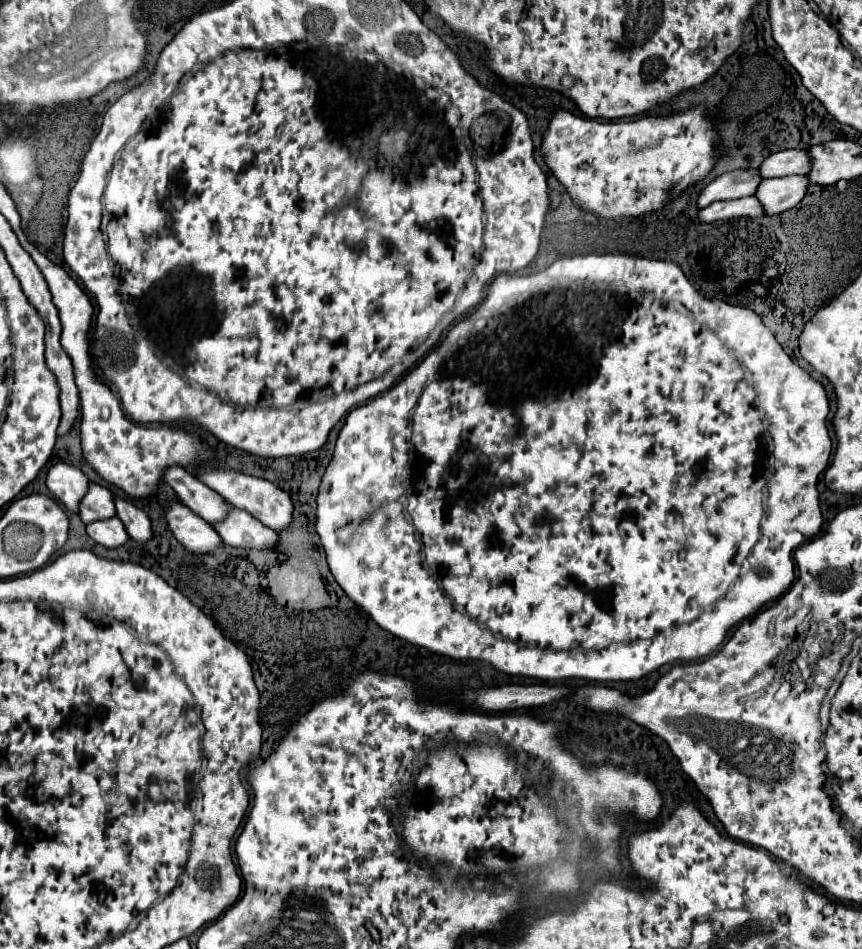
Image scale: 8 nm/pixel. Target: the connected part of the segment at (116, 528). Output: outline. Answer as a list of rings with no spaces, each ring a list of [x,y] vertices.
[[[116,516],[110,520],[98,520],[98,522],[88,524],[86,532],[94,542],[102,544],[104,548],[118,548],[128,542],[128,534],[126,534],[120,518],[116,518]]]

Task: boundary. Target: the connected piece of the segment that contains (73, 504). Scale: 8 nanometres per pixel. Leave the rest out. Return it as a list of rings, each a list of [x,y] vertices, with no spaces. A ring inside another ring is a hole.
[[[64,462],[54,464],[48,470],[48,478],[46,478],[46,486],[54,494],[54,498],[60,500],[72,512],[78,512],[78,504],[82,496],[86,496],[88,484],[90,482],[80,468]]]

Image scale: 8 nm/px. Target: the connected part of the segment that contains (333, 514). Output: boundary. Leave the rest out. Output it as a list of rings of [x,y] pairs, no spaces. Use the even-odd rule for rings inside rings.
[[[611,253],[574,254],[574,256],[558,258],[558,260],[550,262],[550,264],[548,262],[540,264],[537,254],[534,261],[524,268],[521,274],[501,274],[497,276],[490,284],[482,304],[478,305],[469,318],[465,317],[456,323],[448,332],[447,337],[440,342],[440,346],[434,348],[432,352],[428,352],[426,358],[414,370],[404,374],[392,388],[388,388],[386,392],[382,392],[376,398],[368,400],[364,406],[354,408],[348,414],[346,424],[342,426],[338,442],[336,442],[334,458],[332,458],[330,466],[326,468],[322,484],[320,484],[318,510],[316,510],[316,516],[318,516],[316,532],[318,532],[320,540],[322,540],[324,550],[326,550],[330,572],[336,578],[336,582],[342,586],[342,590],[348,594],[348,598],[354,600],[360,608],[364,608],[380,628],[384,628],[386,632],[390,632],[390,634],[394,634],[394,636],[398,636],[402,640],[408,640],[408,642],[412,642],[416,646],[424,646],[424,648],[428,648],[432,652],[438,652],[438,654],[450,656],[450,658],[458,658],[458,660],[466,660],[466,658],[484,660],[484,662],[492,664],[496,670],[500,670],[504,674],[510,674],[510,676],[528,676],[528,678],[538,678],[538,680],[582,678],[582,680],[594,680],[594,682],[638,680],[638,678],[650,674],[652,670],[656,670],[656,668],[660,668],[664,664],[692,662],[692,660],[700,660],[704,656],[710,656],[722,644],[722,640],[726,638],[726,632],[732,626],[736,626],[744,618],[756,614],[762,606],[766,606],[768,602],[774,602],[776,598],[780,598],[790,588],[790,584],[794,580],[794,550],[798,546],[802,546],[804,542],[808,542],[810,538],[814,538],[820,532],[820,526],[822,526],[822,512],[820,512],[820,506],[818,506],[818,490],[816,490],[818,478],[816,476],[820,474],[820,470],[826,470],[828,458],[830,458],[830,450],[832,450],[832,442],[830,442],[830,436],[828,436],[828,430],[826,430],[826,416],[828,416],[828,412],[830,412],[830,406],[828,406],[826,390],[822,388],[822,384],[812,380],[810,374],[806,374],[798,364],[792,362],[792,358],[782,350],[782,346],[776,342],[776,338],[764,326],[762,318],[756,312],[752,312],[748,308],[742,308],[740,304],[731,305],[719,298],[711,299],[702,296],[686,280],[686,276],[682,274],[678,264],[664,260]],[[730,338],[734,340],[734,350],[730,348],[732,346]],[[412,434],[414,434],[418,460],[414,462],[414,470],[412,470],[412,490],[414,492],[408,498],[410,500],[408,514],[412,516],[412,522],[409,522],[404,515],[407,490],[403,488],[402,484],[406,486],[406,482],[408,482],[411,476],[409,448],[410,442],[412,442]],[[759,461],[775,462],[774,476],[767,484],[768,495],[764,502],[764,516],[762,516],[762,520],[760,520],[760,514],[762,514],[762,488],[764,488],[764,482],[758,482],[758,478],[760,478],[760,474],[758,474]],[[358,516],[366,516],[366,522],[362,520],[362,526],[358,526],[360,524]],[[422,546],[424,546],[426,558],[422,558]]]

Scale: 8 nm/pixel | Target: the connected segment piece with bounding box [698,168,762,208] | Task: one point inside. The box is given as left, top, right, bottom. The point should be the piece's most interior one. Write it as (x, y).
(739, 183)

